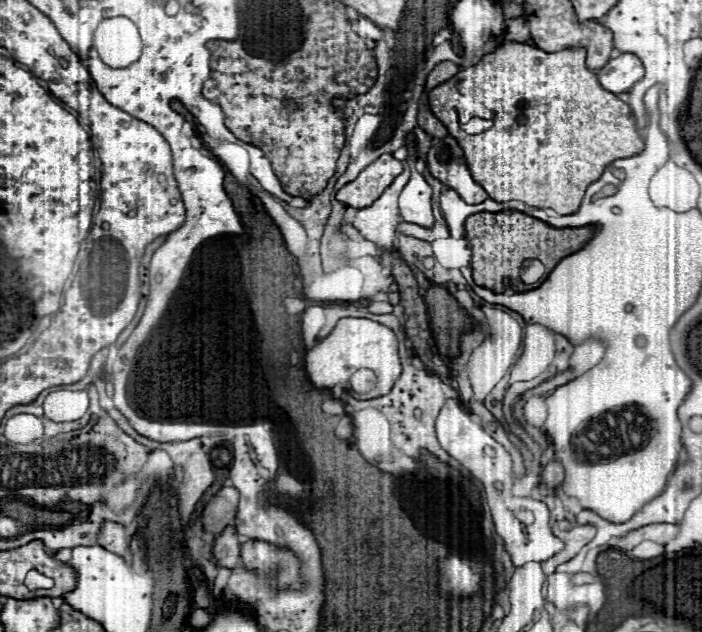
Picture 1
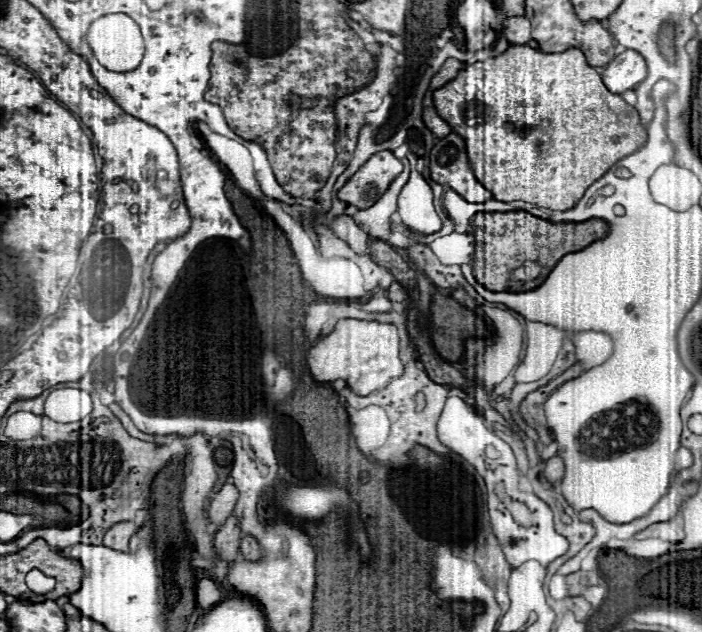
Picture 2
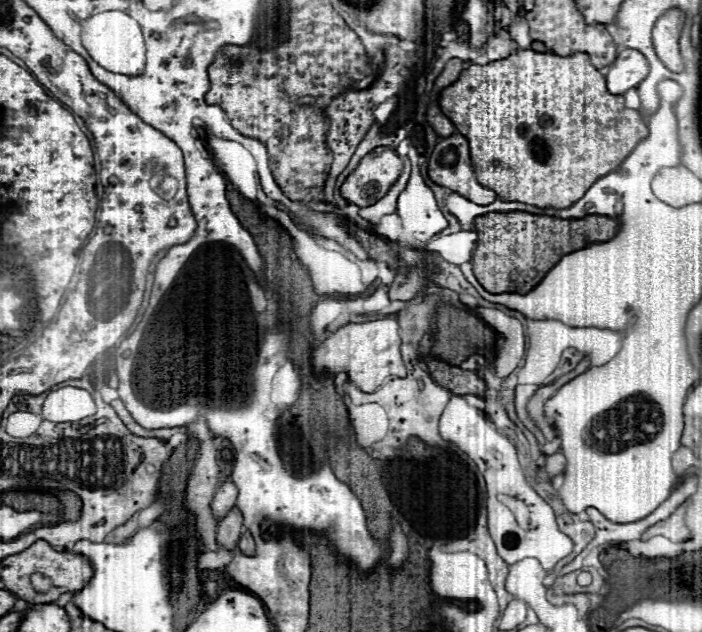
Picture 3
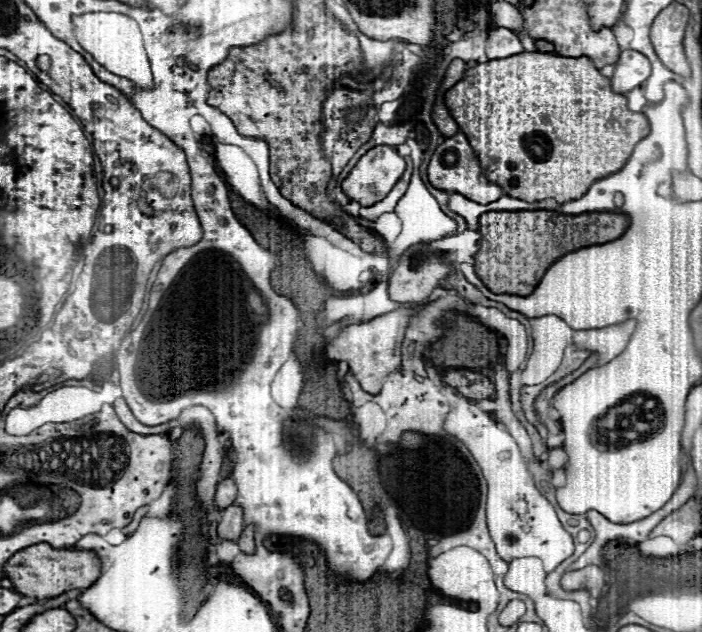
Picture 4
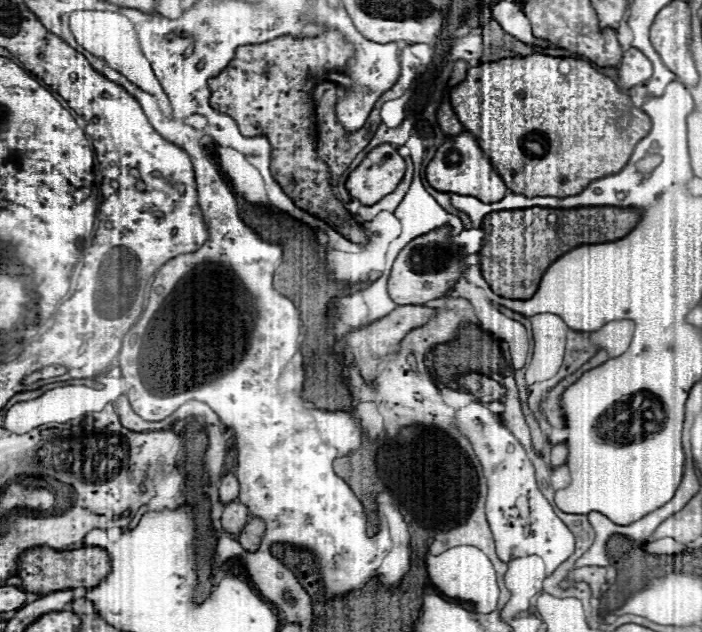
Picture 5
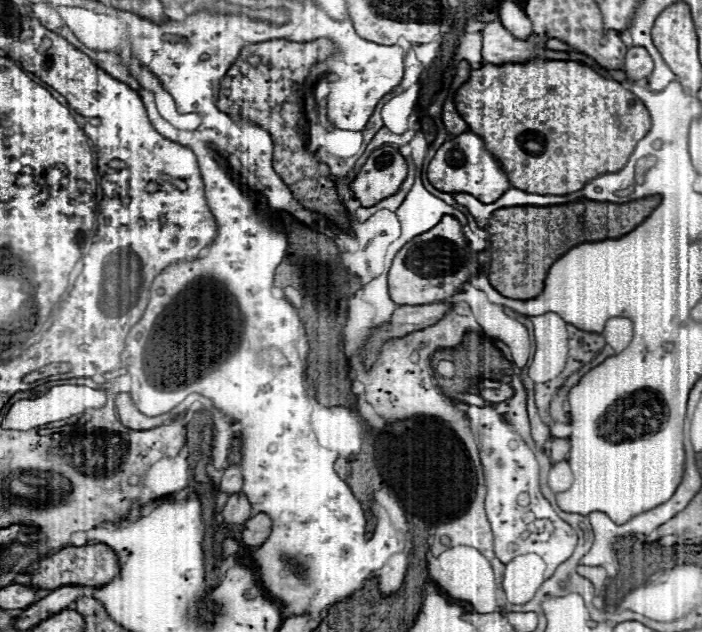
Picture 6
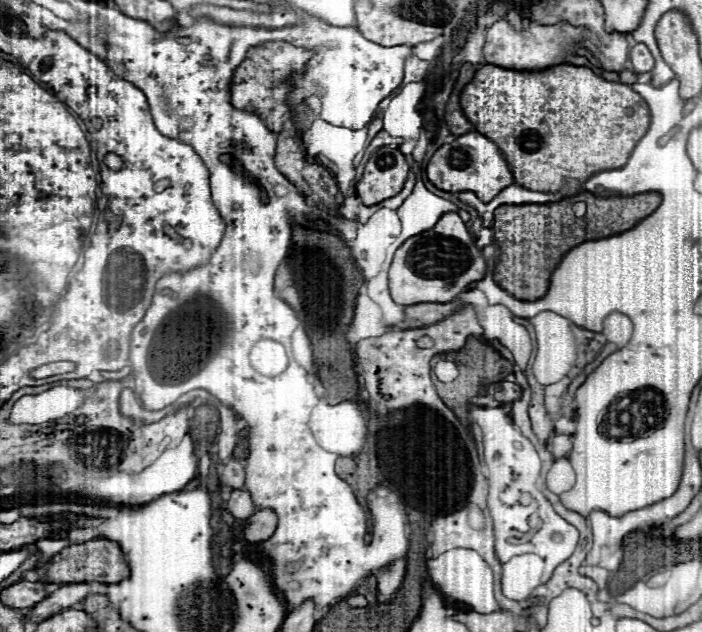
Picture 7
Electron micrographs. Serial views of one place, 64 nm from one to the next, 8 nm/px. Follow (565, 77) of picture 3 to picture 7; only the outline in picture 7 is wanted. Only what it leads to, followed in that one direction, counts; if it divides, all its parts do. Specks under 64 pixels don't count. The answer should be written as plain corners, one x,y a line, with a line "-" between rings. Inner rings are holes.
486,64
462,90
460,106
474,128
502,150
514,174
514,182
538,192
556,192
566,178
584,182
594,172
620,168
650,126
646,102
628,84
608,82
590,68
572,64
558,64
540,72
504,70

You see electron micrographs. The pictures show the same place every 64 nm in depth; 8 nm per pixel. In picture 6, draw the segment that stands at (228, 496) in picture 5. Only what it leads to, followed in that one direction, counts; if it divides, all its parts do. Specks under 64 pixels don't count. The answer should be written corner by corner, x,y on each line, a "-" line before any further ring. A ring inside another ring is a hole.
232,464
224,470
224,476
220,480
220,490
226,494
236,494
242,490
242,472
238,464

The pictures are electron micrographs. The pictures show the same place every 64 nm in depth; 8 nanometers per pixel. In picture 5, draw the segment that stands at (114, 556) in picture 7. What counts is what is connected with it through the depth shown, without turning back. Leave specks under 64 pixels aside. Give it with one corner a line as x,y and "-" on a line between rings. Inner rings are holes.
86,546
76,550
52,550
52,548
32,548
20,556
18,576
22,578
22,588
26,592
50,594
62,588
94,588
110,574
110,556
100,546

